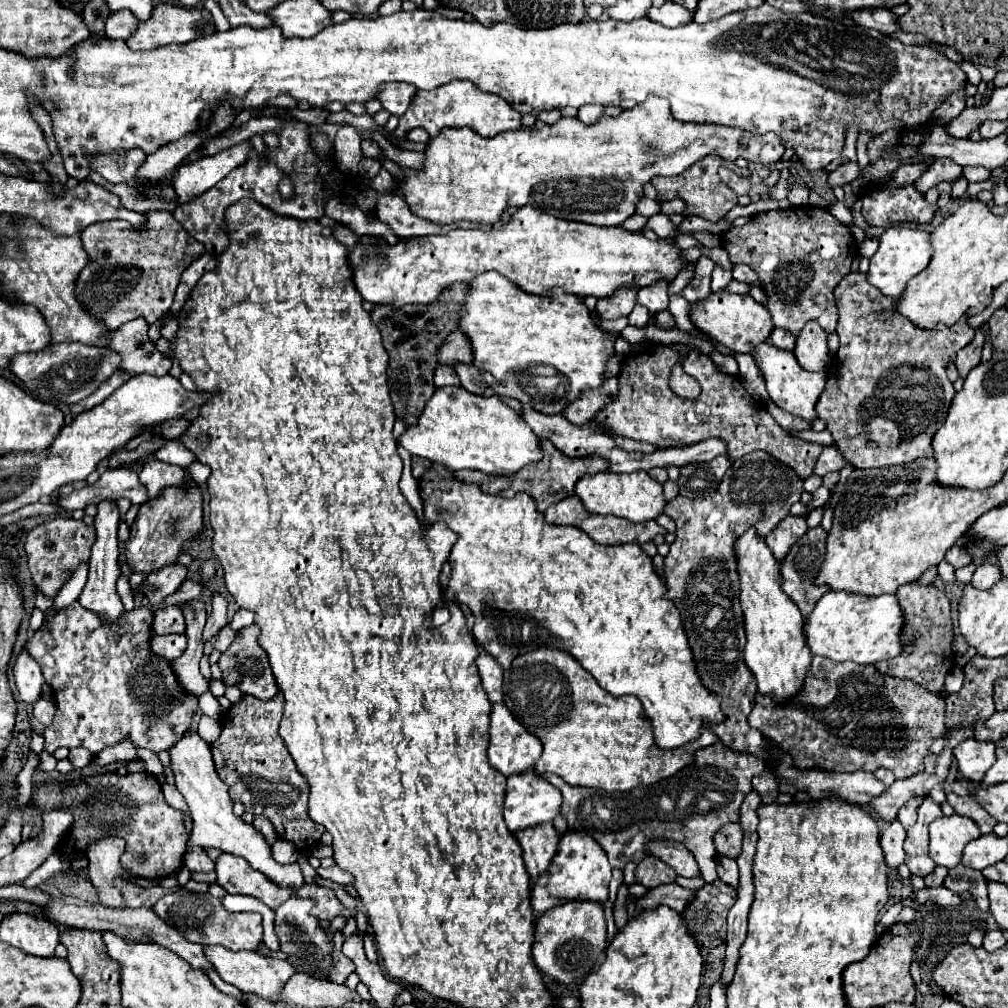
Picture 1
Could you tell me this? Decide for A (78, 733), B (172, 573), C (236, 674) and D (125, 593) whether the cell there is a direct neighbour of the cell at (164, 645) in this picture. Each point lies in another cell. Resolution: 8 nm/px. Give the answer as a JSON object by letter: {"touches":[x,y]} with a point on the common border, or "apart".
{"A":{"touches":[155,652]},"B":"apart","C":"apart","D":"apart"}

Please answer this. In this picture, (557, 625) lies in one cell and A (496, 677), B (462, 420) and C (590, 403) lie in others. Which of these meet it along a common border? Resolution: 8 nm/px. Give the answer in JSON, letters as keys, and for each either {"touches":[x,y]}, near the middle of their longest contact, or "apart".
{"A":{"touches":[495,659]},"B":{"touches":[443,465]},"C":"apart"}

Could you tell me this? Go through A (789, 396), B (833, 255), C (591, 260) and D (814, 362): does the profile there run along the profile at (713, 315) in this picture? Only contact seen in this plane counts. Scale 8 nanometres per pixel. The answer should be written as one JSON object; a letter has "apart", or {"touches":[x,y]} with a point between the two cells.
{"A":{"touches":[758,345]},"B":{"touches":[770,315]},"C":"apart","D":"apart"}

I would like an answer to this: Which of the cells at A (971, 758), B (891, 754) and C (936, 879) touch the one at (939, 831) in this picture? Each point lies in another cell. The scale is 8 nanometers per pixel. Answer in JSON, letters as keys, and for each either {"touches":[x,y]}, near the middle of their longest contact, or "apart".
{"A":"apart","B":"apart","C":{"touches":[942,866]}}

